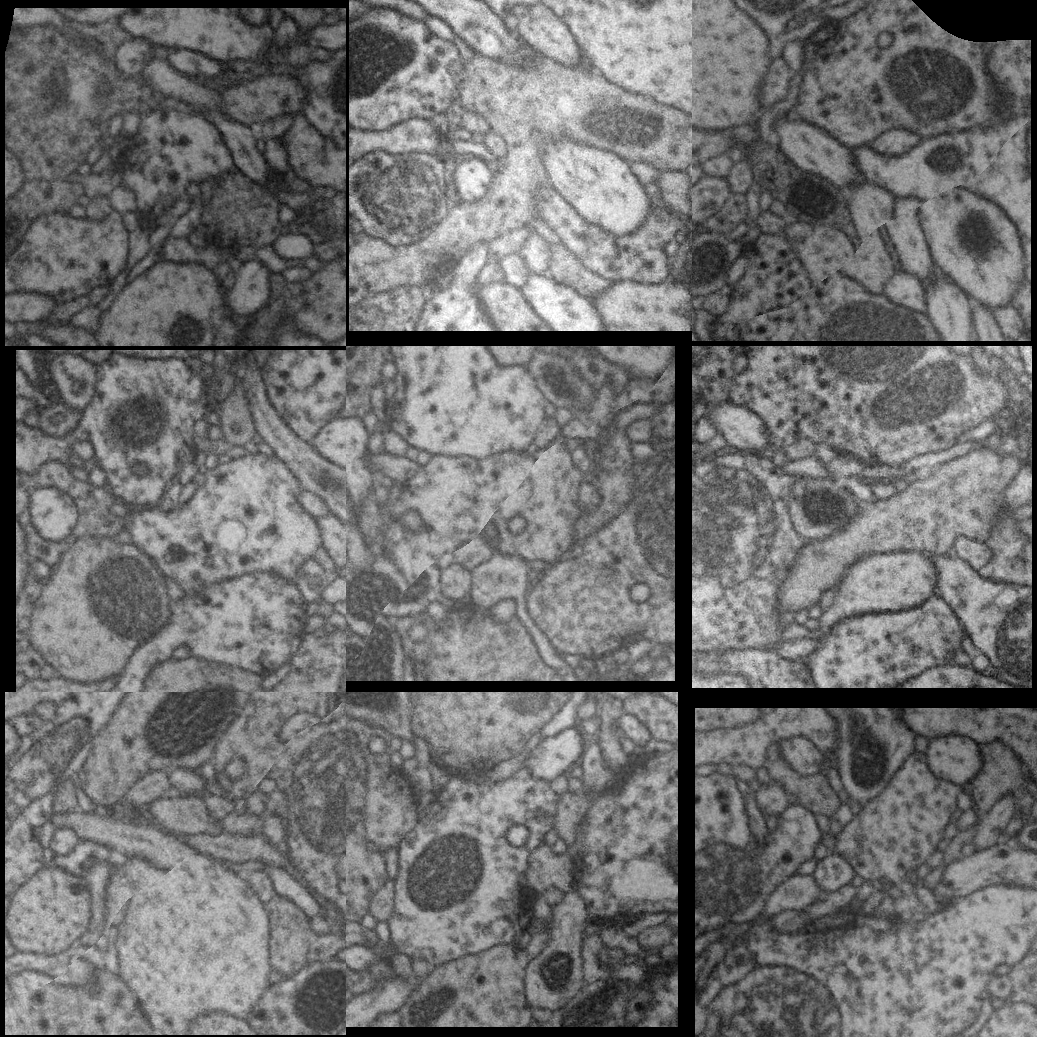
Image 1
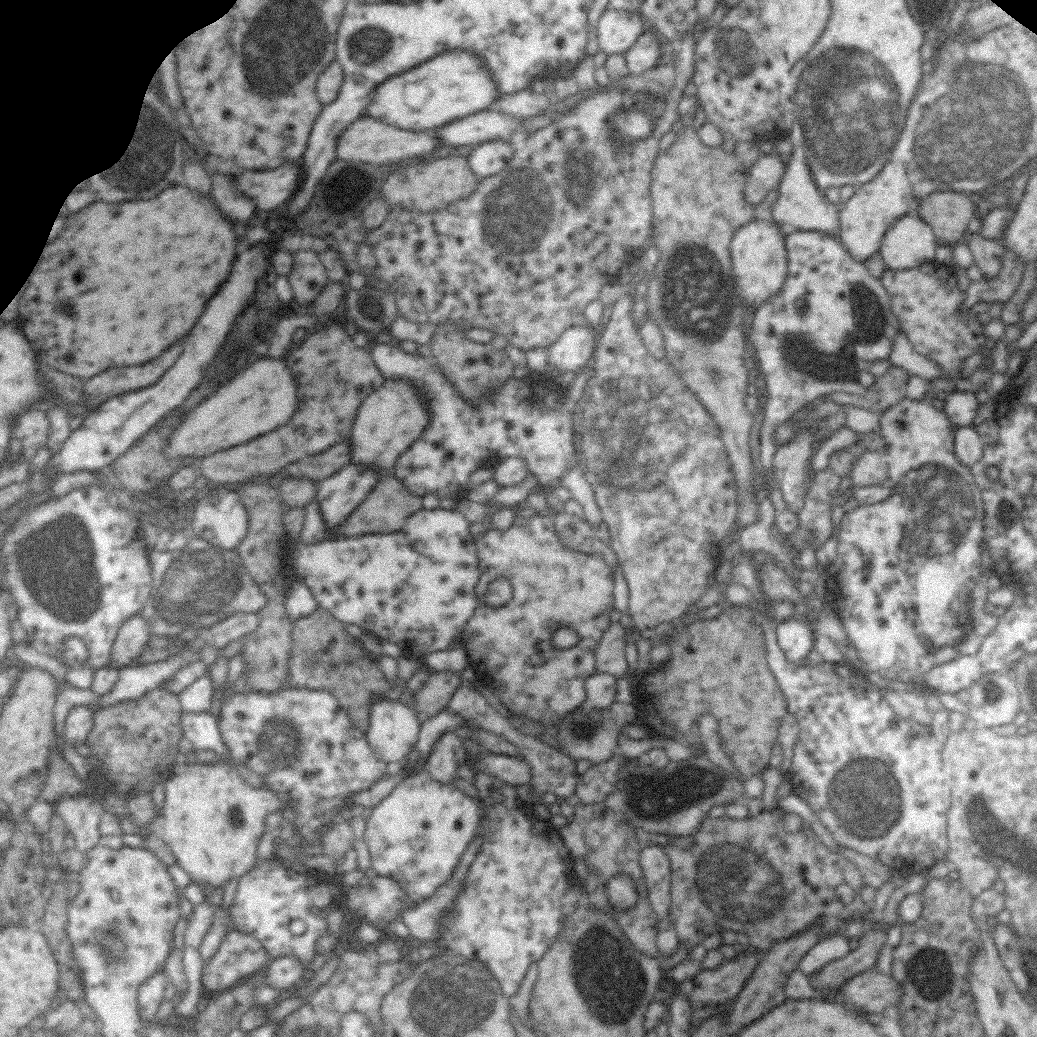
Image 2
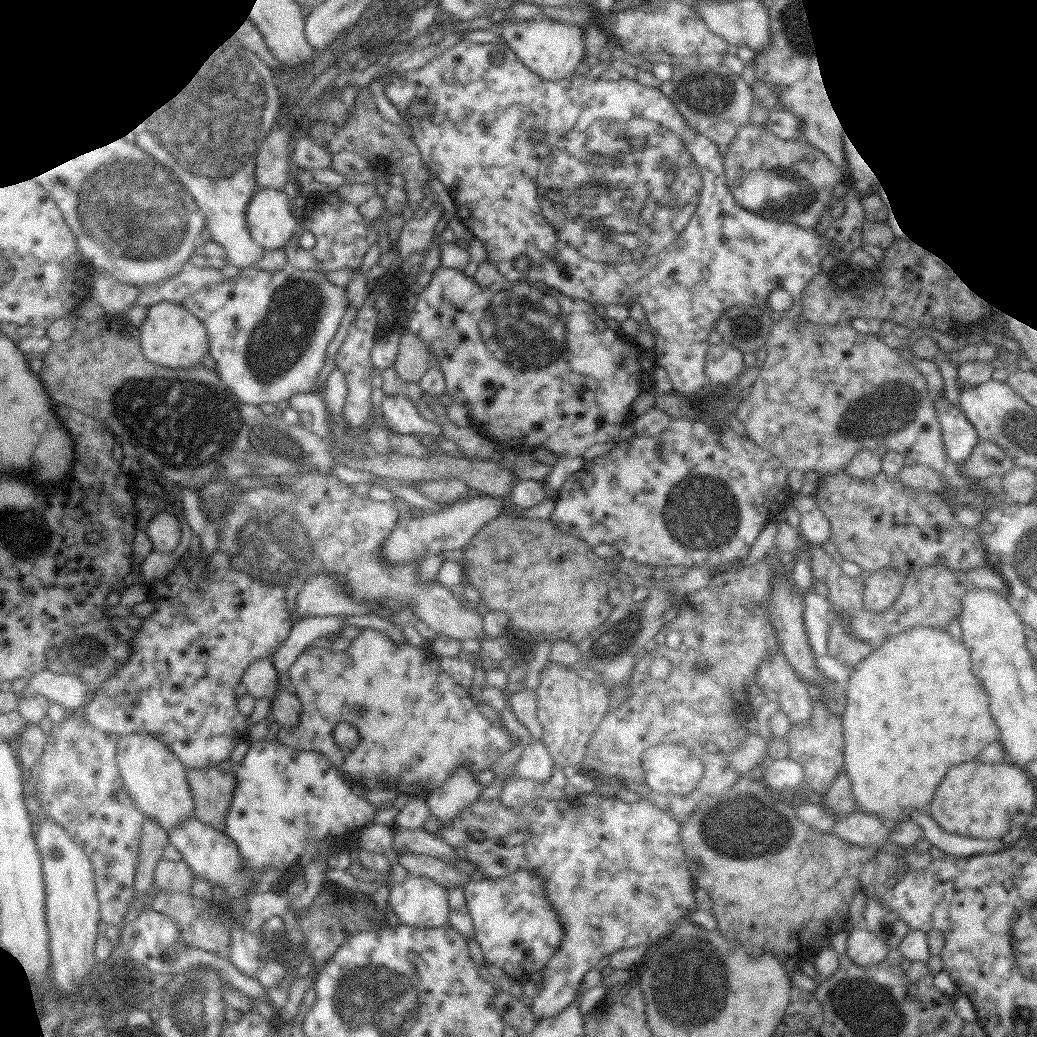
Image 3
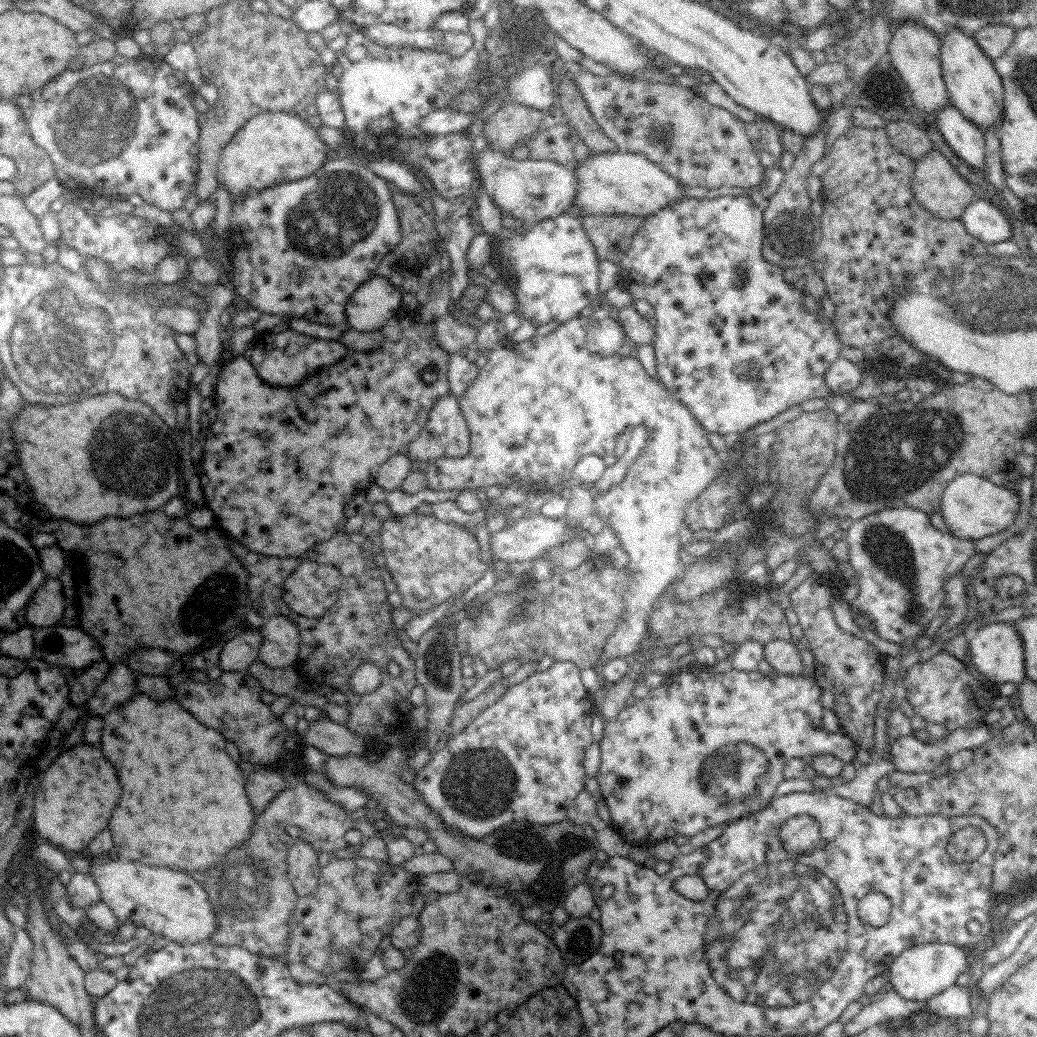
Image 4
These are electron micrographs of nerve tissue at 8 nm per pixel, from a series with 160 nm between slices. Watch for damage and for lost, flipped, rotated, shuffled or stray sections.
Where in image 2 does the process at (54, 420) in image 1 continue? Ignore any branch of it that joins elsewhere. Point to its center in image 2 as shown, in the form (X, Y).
(284, 973)

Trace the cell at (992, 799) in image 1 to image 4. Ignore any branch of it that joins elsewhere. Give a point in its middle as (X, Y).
(1036, 708)

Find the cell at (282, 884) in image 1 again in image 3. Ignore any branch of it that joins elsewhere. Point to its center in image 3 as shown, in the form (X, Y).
(818, 616)

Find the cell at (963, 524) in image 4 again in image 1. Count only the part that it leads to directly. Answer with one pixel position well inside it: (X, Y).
(889, 583)

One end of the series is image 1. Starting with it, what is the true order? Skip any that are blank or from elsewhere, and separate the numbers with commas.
1, 2, 3, 4

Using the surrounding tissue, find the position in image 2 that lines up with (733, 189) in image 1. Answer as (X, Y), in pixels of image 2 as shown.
(315, 258)

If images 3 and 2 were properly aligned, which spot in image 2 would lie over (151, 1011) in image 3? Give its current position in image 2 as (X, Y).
(163, 553)

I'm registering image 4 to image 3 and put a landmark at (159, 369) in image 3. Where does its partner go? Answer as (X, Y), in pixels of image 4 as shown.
(951, 473)

